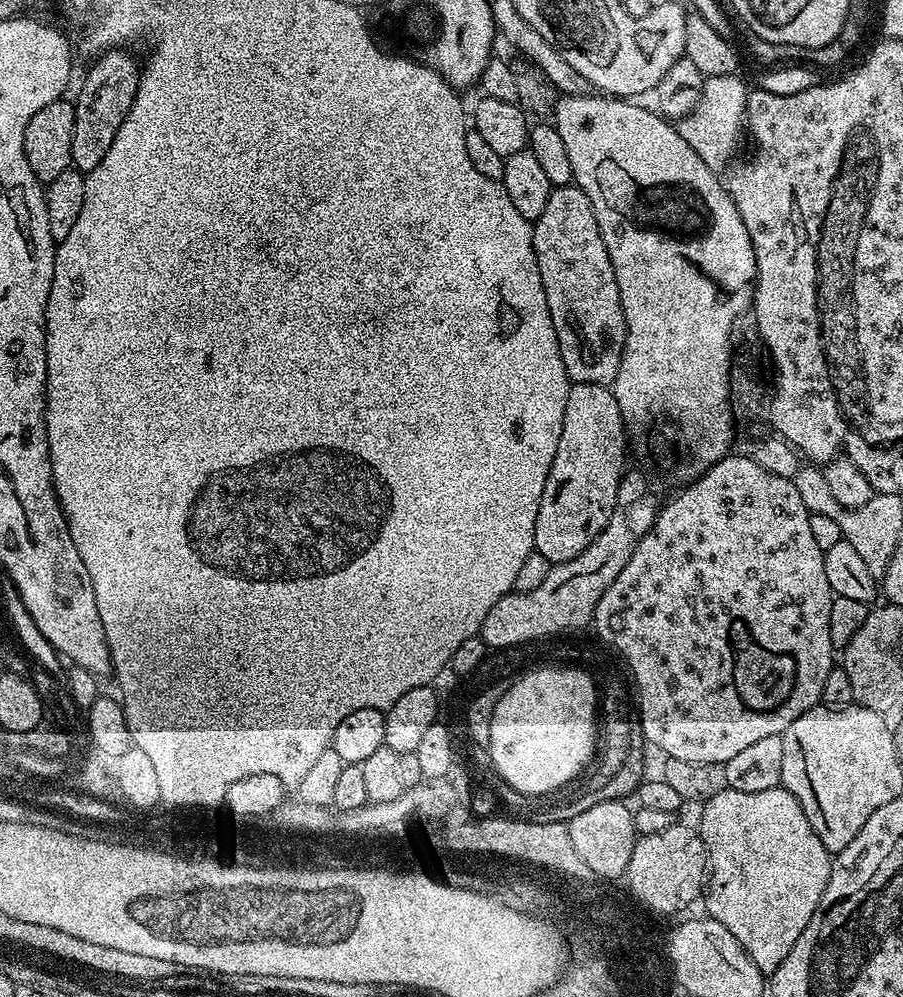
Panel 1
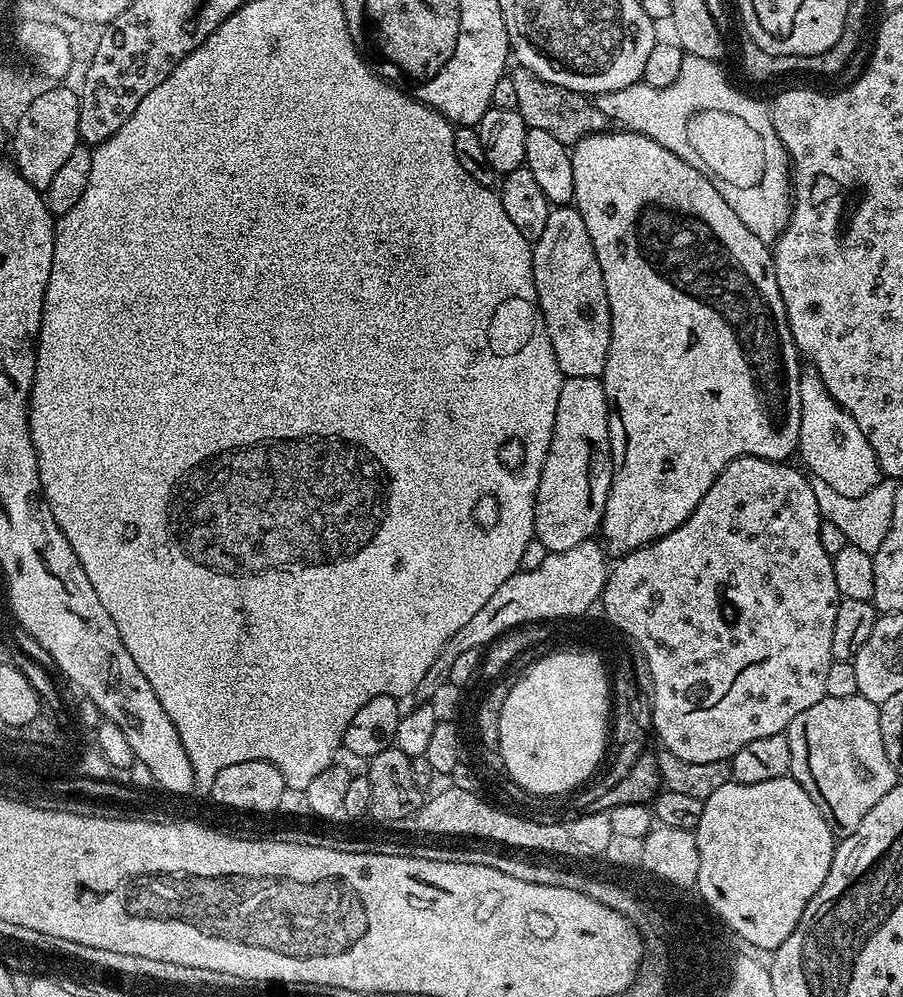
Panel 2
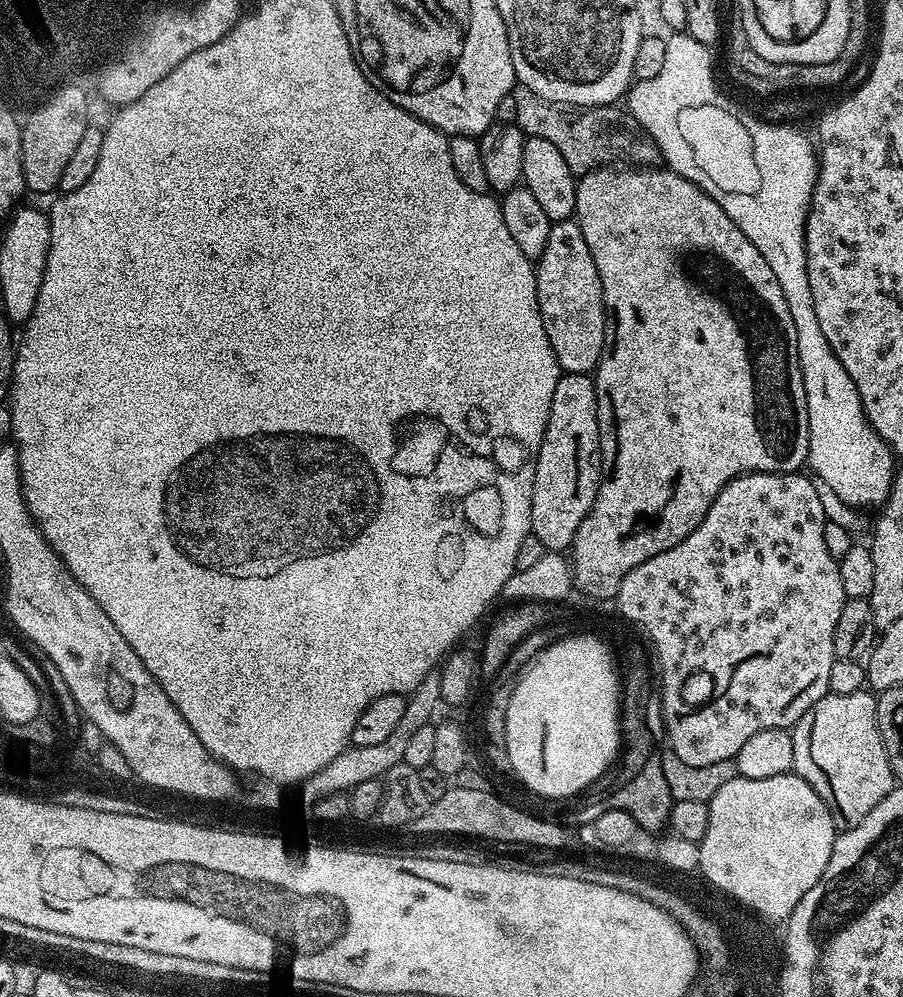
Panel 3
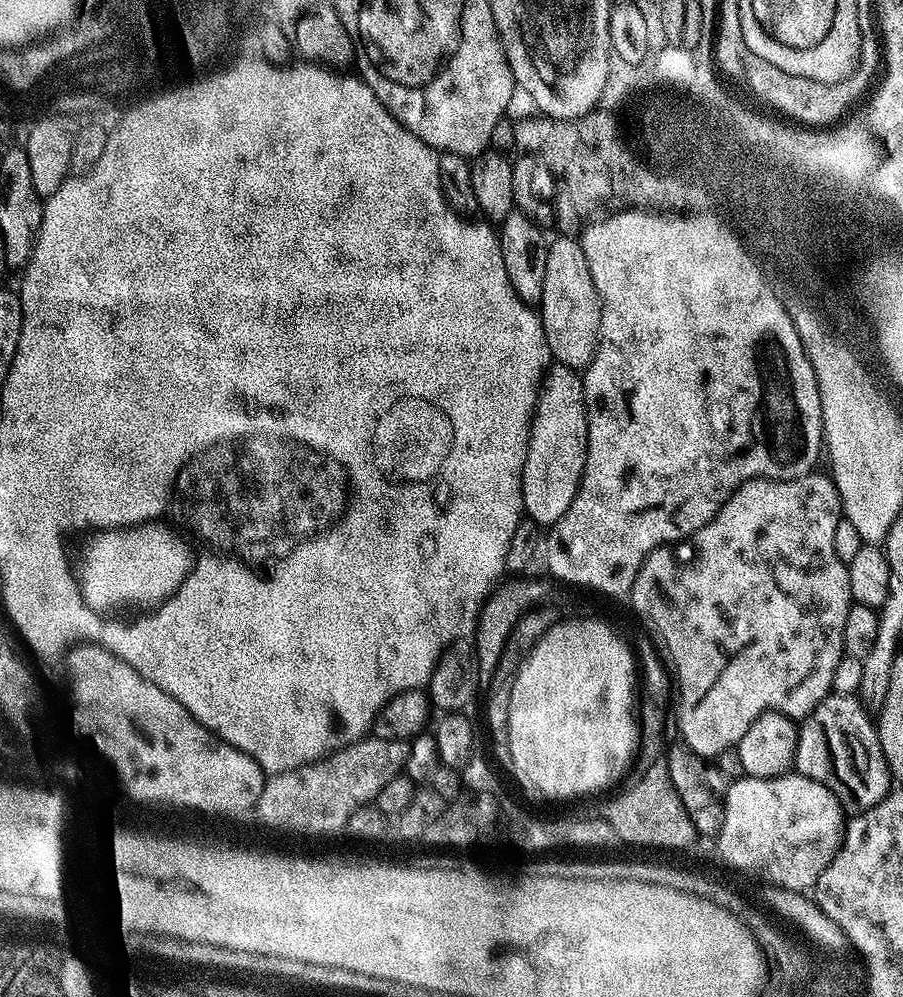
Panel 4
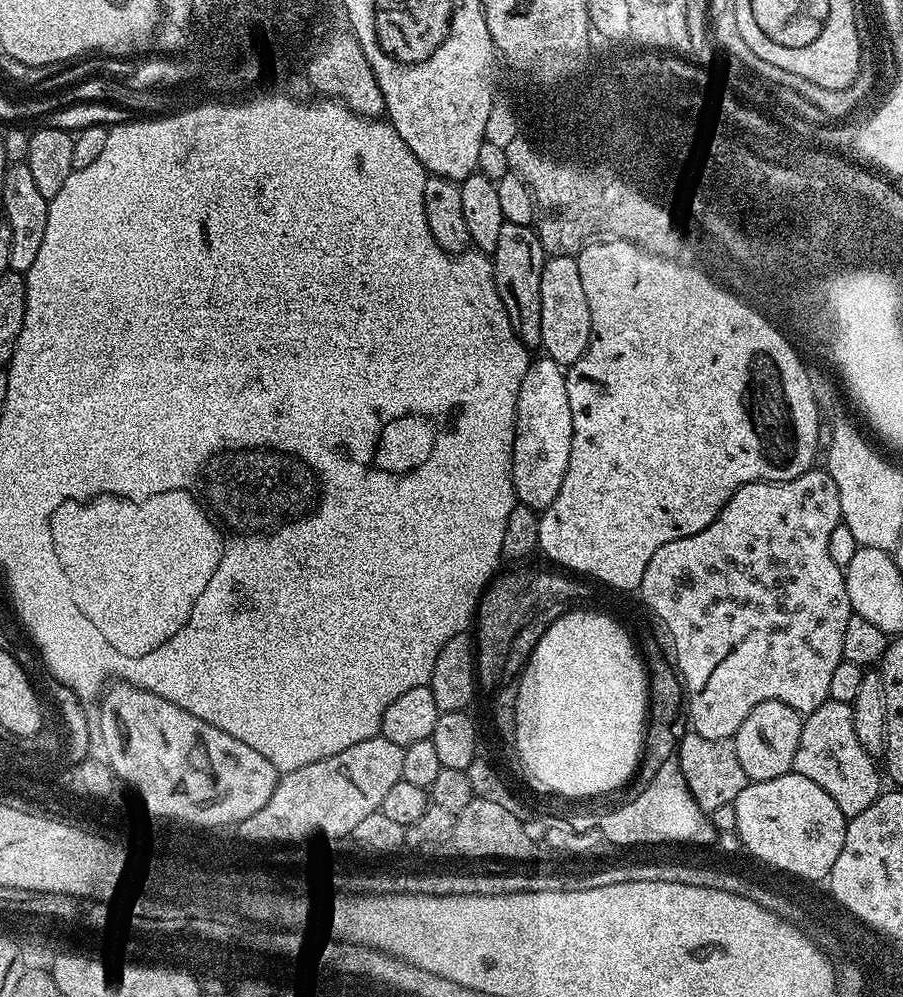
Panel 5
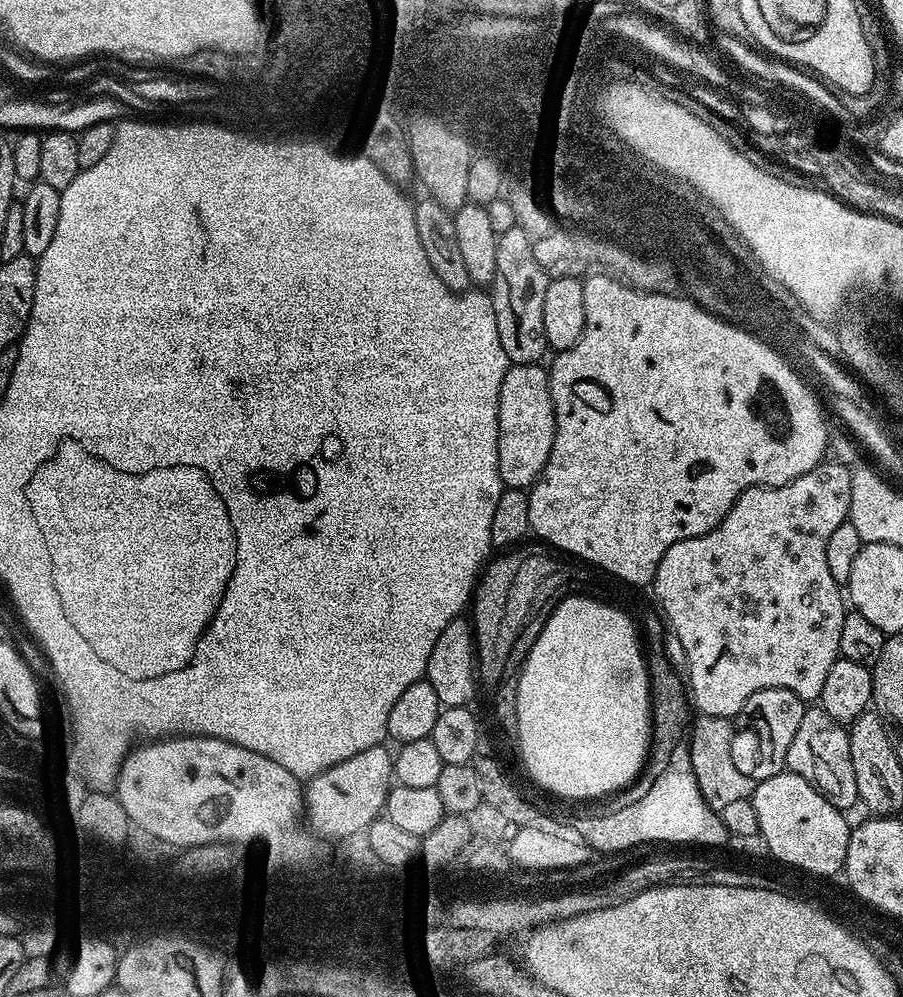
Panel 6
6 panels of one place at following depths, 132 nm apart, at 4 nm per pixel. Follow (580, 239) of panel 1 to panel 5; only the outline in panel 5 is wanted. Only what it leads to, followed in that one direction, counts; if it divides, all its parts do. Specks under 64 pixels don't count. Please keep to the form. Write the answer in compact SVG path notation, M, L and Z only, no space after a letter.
M548 256L542 270L542 338L543 351L561 366L570 366L586 354L592 337L590 305L586 302L586 290L582 290L582 277L578 274L576 256Z

